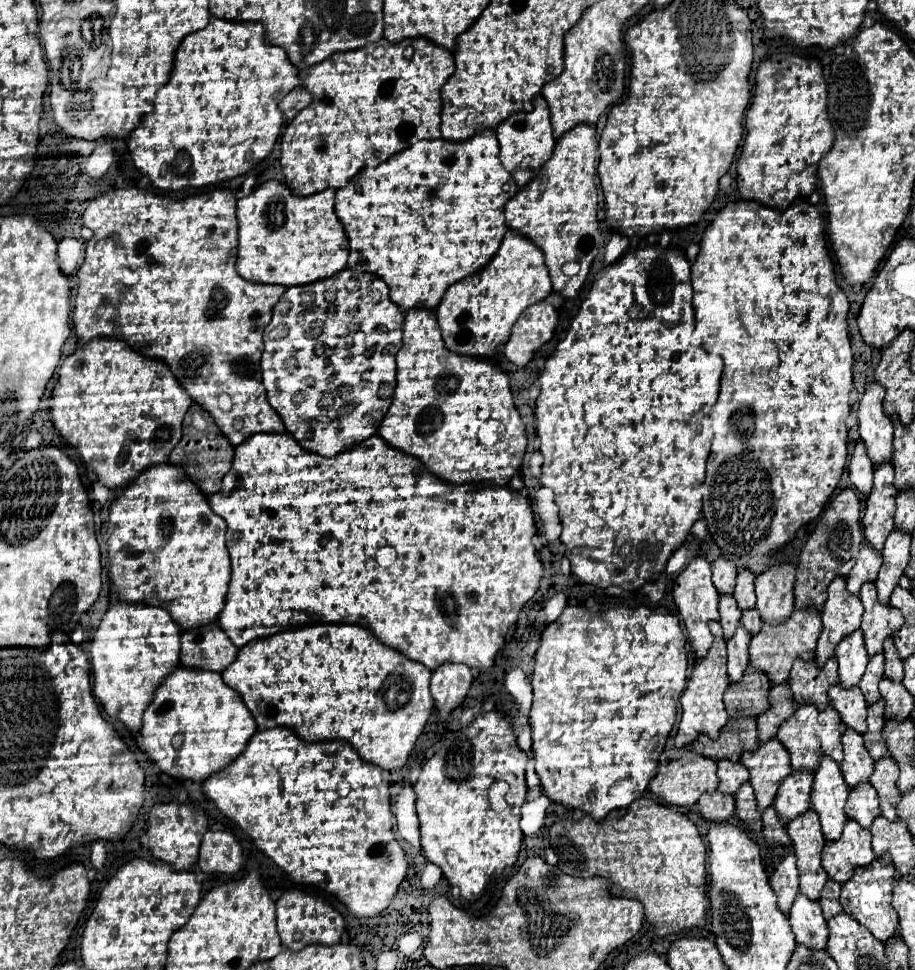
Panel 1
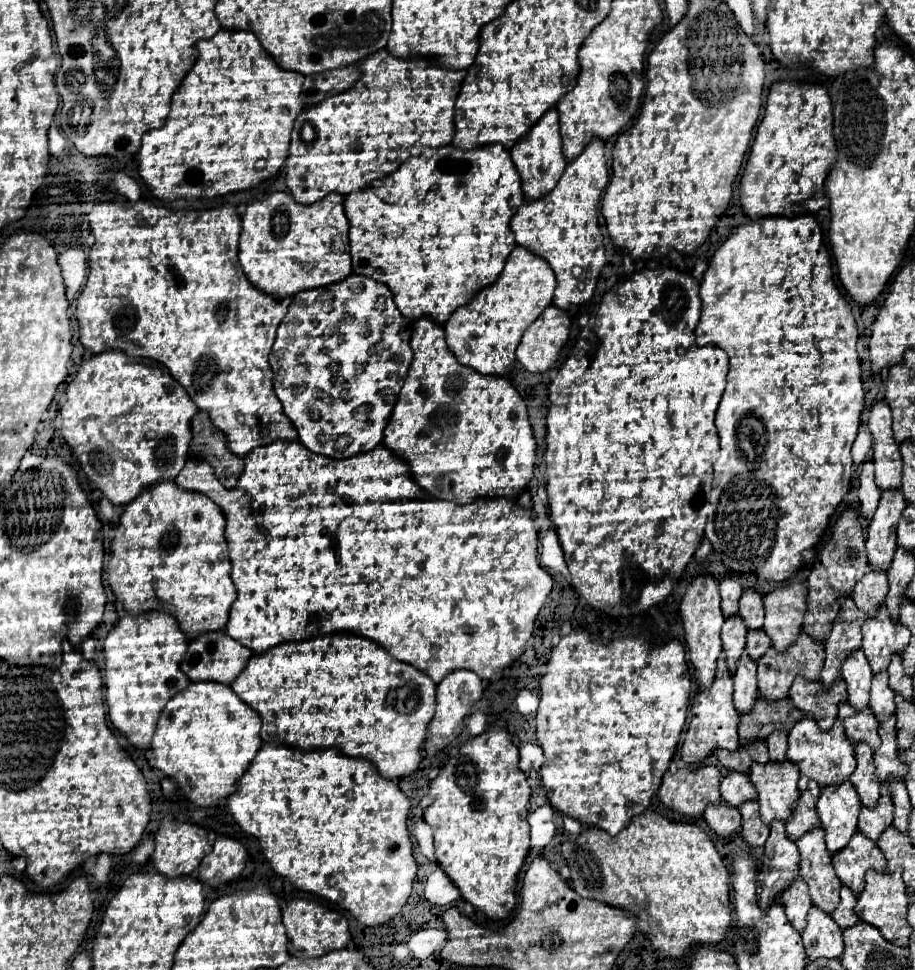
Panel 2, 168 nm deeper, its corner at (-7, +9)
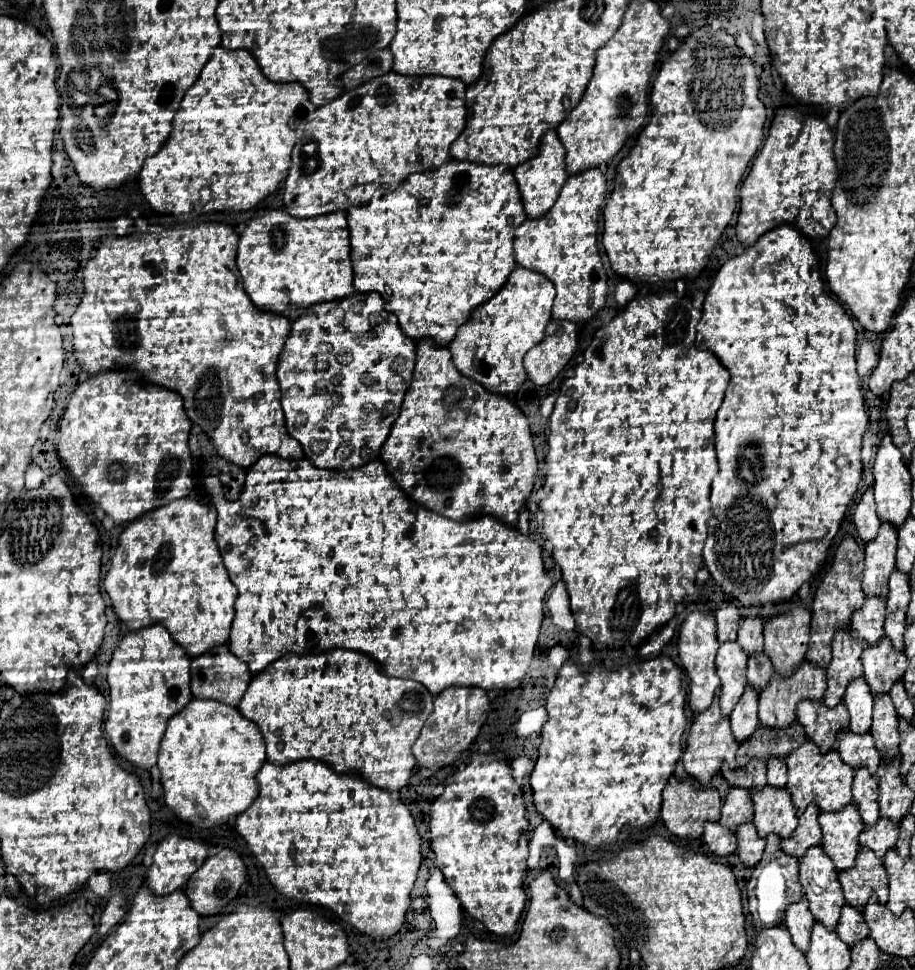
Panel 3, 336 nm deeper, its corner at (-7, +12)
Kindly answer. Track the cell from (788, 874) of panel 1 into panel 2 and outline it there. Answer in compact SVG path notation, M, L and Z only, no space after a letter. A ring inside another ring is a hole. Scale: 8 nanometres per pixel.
M796 878L780 896L784 908L786 908L786 916L790 920L790 924L802 932L806 926L806 912L810 910L812 902L810 902L810 894L808 894L808 886L802 882L802 878Z

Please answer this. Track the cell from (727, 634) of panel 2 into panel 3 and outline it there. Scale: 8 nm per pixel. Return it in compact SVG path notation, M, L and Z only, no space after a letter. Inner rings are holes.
M724 643L718 649L716 673L720 677L720 709L724 717L730 717L732 709L740 701L746 689L746 661L748 657L740 651L738 643Z

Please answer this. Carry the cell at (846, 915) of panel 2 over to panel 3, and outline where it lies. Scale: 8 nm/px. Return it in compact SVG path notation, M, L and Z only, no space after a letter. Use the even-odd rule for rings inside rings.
M844 905L842 907L842 917L840 917L840 923L836 927L836 933L840 935L840 939L846 943L846 945L854 945L862 939L868 937L868 925L864 923L862 919L862 913L860 911L854 911L854 907L848 907Z

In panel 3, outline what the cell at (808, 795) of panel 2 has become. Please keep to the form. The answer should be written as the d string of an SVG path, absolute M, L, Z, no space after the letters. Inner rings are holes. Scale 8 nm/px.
M808 807L808 811L804 811L804 815L798 819L798 827L792 833L792 839L786 839L780 843L782 851L790 857L804 857L804 853L814 847L814 845L822 845L822 831L818 825L818 813L816 807Z

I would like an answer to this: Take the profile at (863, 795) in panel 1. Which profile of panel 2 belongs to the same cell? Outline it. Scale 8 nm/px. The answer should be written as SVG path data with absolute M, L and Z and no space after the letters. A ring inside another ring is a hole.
M884 792L876 806L868 808L862 806L860 808L860 816L858 816L858 830L864 832L868 838L872 838L876 842L876 838L880 838L880 834L884 832L886 826L892 824L892 798L888 792Z

